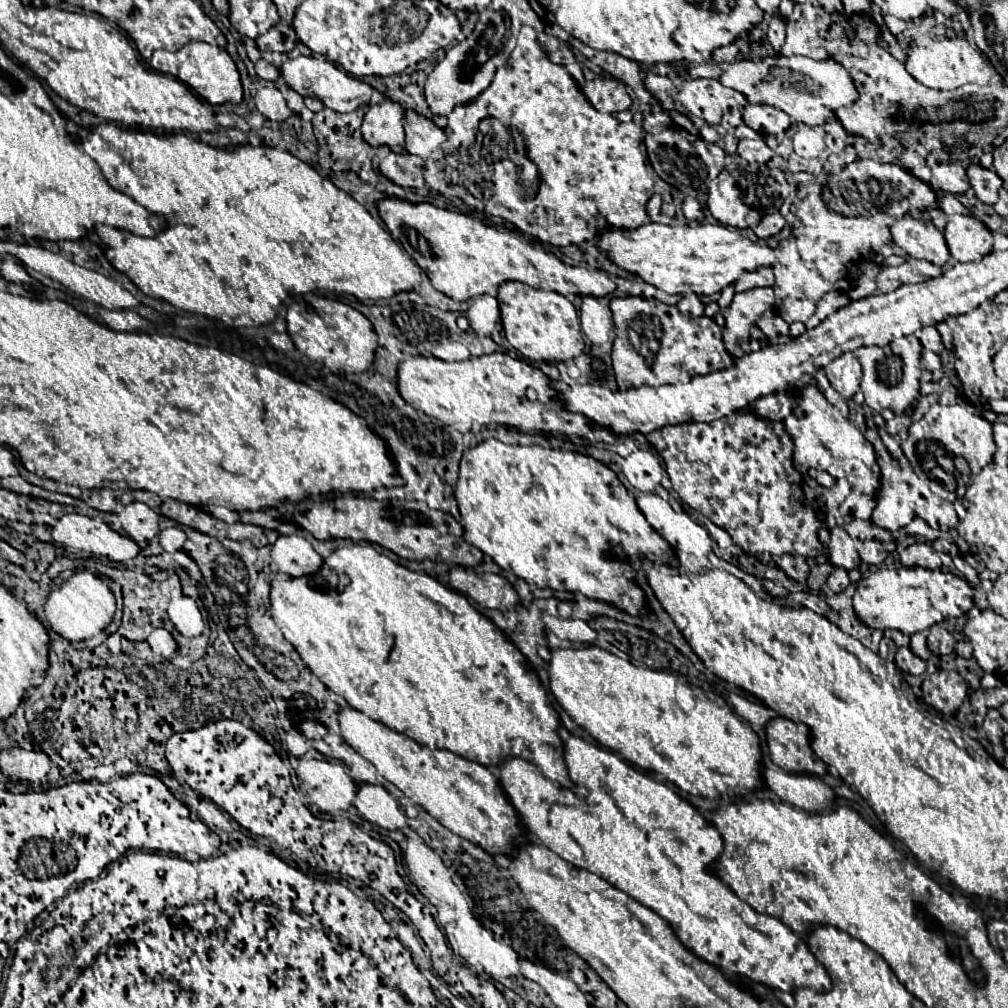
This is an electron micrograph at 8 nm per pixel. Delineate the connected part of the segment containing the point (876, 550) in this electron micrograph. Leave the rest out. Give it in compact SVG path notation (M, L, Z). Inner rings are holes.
M867 539L867 541L857 541L857 551L861 555L861 559L869 565L879 565L883 551L879 547L879 543L875 539Z

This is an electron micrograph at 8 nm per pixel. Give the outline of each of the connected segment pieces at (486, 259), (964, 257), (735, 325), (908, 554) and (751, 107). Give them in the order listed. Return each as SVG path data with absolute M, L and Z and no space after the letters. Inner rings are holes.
M381 197L377 201L379 215L381 215L385 227L389 229L389 233L393 235L393 239L407 251L407 255L415 261L415 265L429 275L433 287L439 293L451 297L453 301L463 303L463 301L469 301L471 297L477 297L483 293L497 295L503 281L521 281L529 287L537 287L543 291L557 291L561 295L575 293L575 295L603 297L613 291L613 281L609 279L609 275L601 273L599 269L595 269L595 267L569 267L569 265L561 263L559 259L555 259L553 255L531 247L527 241L517 239L513 233L481 223L472 214L463 212L463 206L465 206L464 203L458 198L448 199L447 207L439 207L427 199L413 203L409 199L399 199L399 197Z
M973 215L947 217L943 239L955 261L979 261L993 251L993 231Z
M755 287L749 291L735 293L731 305L723 307L721 315L725 317L727 331L723 333L725 345L733 349L733 355L739 355L739 349L735 347L737 341L749 339L749 325L765 313L773 303L773 289L771 287Z
M917 541L909 547L901 547L899 561L909 567L929 567L929 569L935 569L941 565L939 555L925 541Z
M747 103L741 109L741 121L761 135L777 135L789 127L791 117L767 103Z

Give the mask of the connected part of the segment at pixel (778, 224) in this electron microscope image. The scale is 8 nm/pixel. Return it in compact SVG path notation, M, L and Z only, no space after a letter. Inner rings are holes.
M773 213L769 217L761 217L761 221L753 227L753 233L759 239L767 239L767 237L779 235L783 231L783 227L785 227L785 219L779 213Z

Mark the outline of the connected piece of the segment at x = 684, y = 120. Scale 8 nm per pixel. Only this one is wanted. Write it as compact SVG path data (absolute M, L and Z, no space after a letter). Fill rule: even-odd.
M671 111L671 121L673 121L675 125L681 125L683 129L689 129L691 133L699 133L699 129L697 129L697 127L693 127L693 123L689 121L689 117L687 117L687 115L683 115L683 113Z

